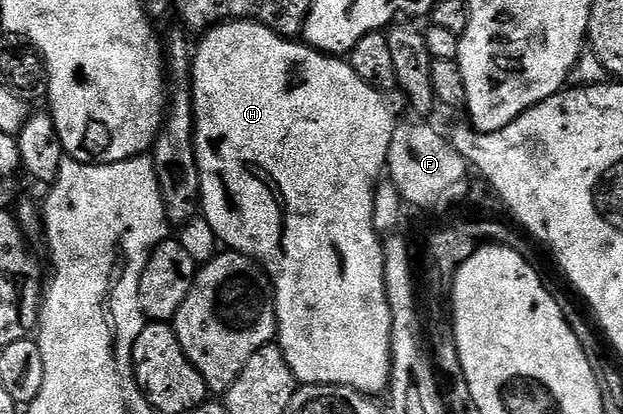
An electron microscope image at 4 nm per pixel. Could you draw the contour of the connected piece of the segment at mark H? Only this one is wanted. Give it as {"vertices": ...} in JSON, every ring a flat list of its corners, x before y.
{"vertices":[[235,19,217,24,200,36,201,44,191,55,191,90,193,93,193,144,201,182,200,214,215,229,218,240,228,250,252,259,265,272,273,293,277,314,277,337,281,351,291,365,293,376,301,385,336,385,353,387,373,397,389,386,389,342,391,341,391,305,387,305,382,236,373,226,373,193,389,161,393,130,399,125,397,111,406,110,404,98,392,103,384,90,365,83,350,69,344,58,325,54,292,38,276,35,262,23]]}

